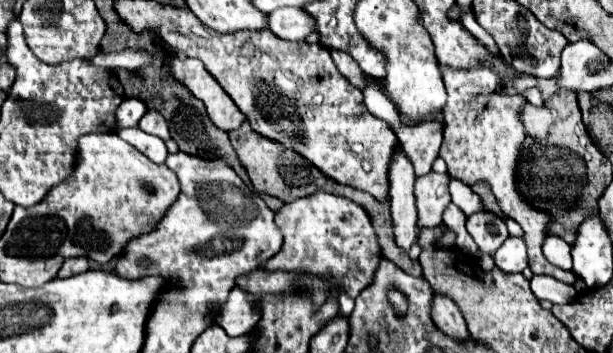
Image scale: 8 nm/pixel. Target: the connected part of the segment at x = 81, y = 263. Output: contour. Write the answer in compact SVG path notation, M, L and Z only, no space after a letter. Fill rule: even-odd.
M69 258L63 262L63 266L59 270L59 278L69 278L69 276L75 276L75 274L81 274L87 270L89 270L87 258Z

